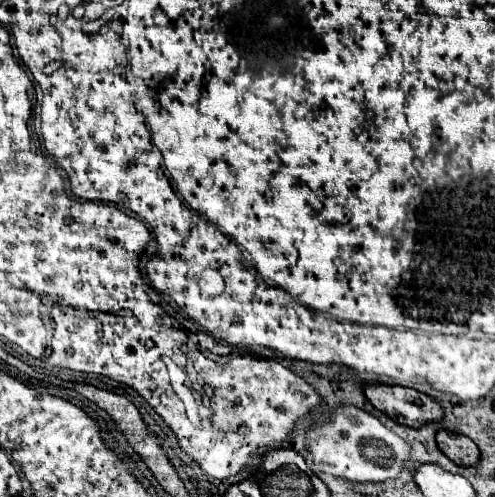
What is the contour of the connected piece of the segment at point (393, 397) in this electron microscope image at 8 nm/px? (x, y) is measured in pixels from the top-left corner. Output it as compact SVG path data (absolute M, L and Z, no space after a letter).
M368 383L364 387L366 399L392 421L408 427L420 427L430 421L440 421L440 405L428 395L400 385Z

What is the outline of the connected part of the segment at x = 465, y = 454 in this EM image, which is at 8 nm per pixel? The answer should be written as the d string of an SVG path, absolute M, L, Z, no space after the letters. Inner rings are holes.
M440 429L436 433L436 443L438 443L440 451L450 461L454 461L456 465L466 465L468 467L468 465L478 463L478 447L468 437L462 437L462 435L450 433L446 429Z

